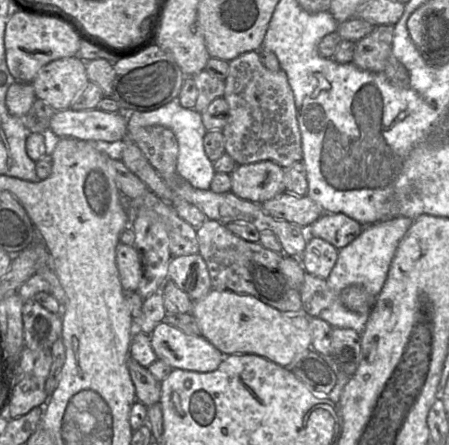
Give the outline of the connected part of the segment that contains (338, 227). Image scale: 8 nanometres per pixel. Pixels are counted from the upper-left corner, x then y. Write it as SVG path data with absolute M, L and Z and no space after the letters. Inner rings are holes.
M324 212L307 232L341 249L352 242L363 228L358 221L343 213Z

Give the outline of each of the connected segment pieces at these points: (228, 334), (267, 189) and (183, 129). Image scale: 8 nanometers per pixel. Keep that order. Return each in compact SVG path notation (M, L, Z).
M212 289L205 297L194 302L191 314L200 327L201 335L224 356L255 354L282 367L289 367L298 356L312 349L310 317L302 312L282 312L251 295Z
M270 160L237 165L230 174L231 191L239 198L262 204L286 192L284 171Z
M175 98L155 110L124 113L127 114L128 133L142 127L153 125L161 125L172 130L178 142L177 174L187 180L194 188L200 190L207 190L210 188L211 181L216 172L213 168L213 162L210 161L204 150L203 138L207 130L203 125L200 112L196 111L194 108L187 109L182 107L178 98Z

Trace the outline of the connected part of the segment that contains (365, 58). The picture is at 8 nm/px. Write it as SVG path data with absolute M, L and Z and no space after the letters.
M380 25L355 44L351 63L361 70L382 73L396 87L407 88L409 72L392 52L394 26Z

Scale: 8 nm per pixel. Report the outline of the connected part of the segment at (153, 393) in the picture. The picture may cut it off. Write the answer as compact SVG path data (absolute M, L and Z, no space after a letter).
M128 354L127 368L135 386L137 401L147 407L160 402L161 382Z

